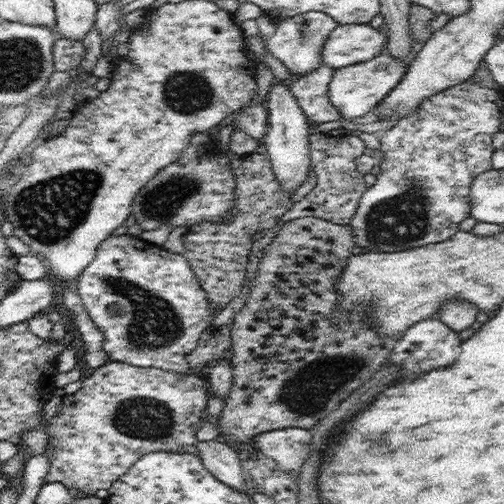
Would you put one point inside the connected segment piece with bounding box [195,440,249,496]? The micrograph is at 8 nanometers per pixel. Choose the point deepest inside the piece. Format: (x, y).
(220, 459)

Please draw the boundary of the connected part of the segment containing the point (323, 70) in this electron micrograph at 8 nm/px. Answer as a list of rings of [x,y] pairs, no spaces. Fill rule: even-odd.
[[[322,64],[308,74],[290,82],[292,94],[308,120],[320,125],[342,119],[340,111],[330,102],[328,89],[335,69]]]

